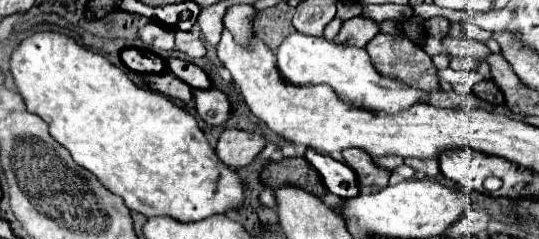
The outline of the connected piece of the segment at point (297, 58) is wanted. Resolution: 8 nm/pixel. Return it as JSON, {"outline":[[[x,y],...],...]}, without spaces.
{"outline":[[[295,31],[289,35],[277,49],[277,67],[283,75],[285,81],[293,85],[329,85],[339,99],[345,103],[351,103],[353,107],[363,107],[369,111],[383,111],[383,113],[395,113],[401,109],[411,107],[413,103],[429,103],[435,107],[447,107],[447,109],[471,109],[479,107],[479,99],[473,95],[457,95],[457,93],[445,93],[445,91],[435,91],[435,93],[423,93],[419,89],[405,87],[399,81],[393,81],[389,77],[381,77],[367,51],[363,47],[347,45],[347,43],[335,43],[325,37],[311,37]]]}

